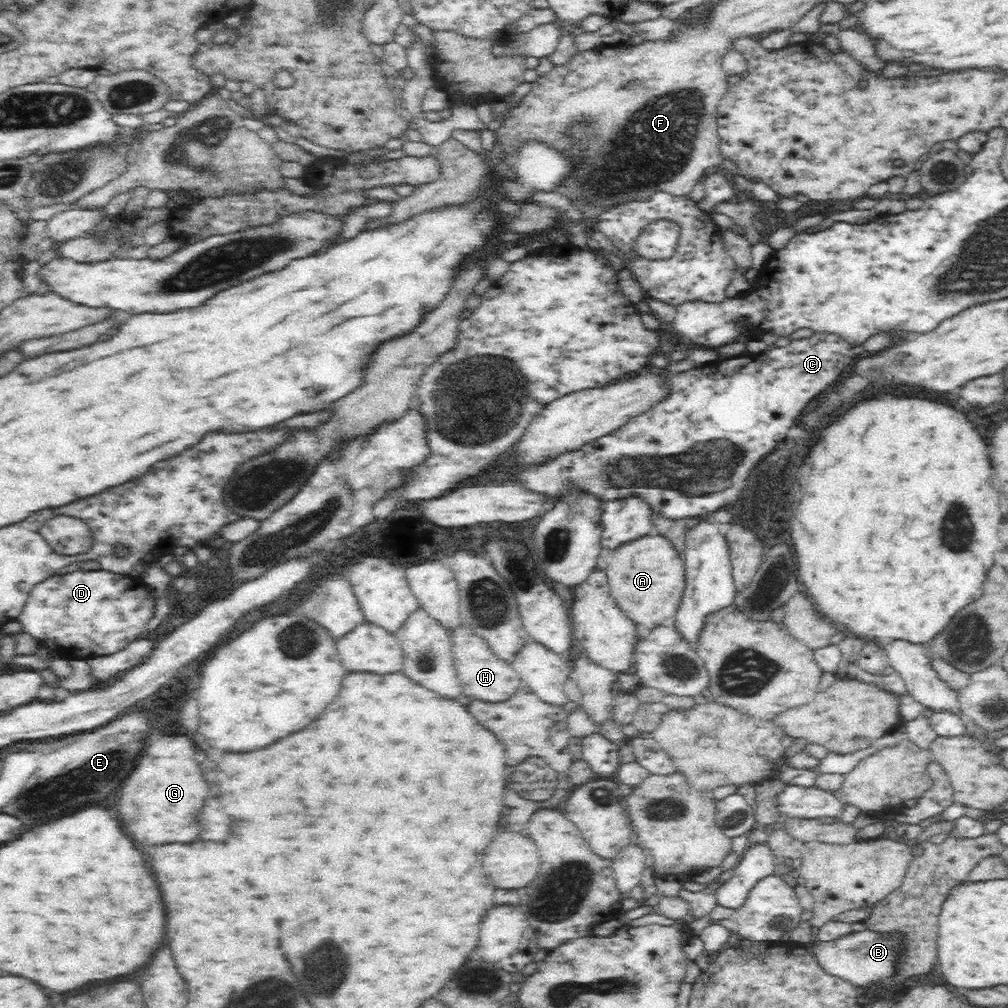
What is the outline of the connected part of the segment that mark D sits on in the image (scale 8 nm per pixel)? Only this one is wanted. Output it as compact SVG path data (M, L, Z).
M102 569L94 572L70 572L66 576L47 578L32 590L20 614L13 618L23 632L36 638L40 644L56 651L61 658L85 659L100 655L111 655L123 648L146 632L148 621L154 614L152 597L145 589L140 577L114 574Z

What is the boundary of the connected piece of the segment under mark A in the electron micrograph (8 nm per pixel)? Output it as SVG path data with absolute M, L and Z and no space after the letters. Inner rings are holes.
M651 534L638 541L622 545L619 549L602 551L602 555L607 562L604 571L609 593L626 618L637 628L646 630L654 630L658 626L673 622L685 589L685 562L682 554L673 547L669 540L661 535Z

